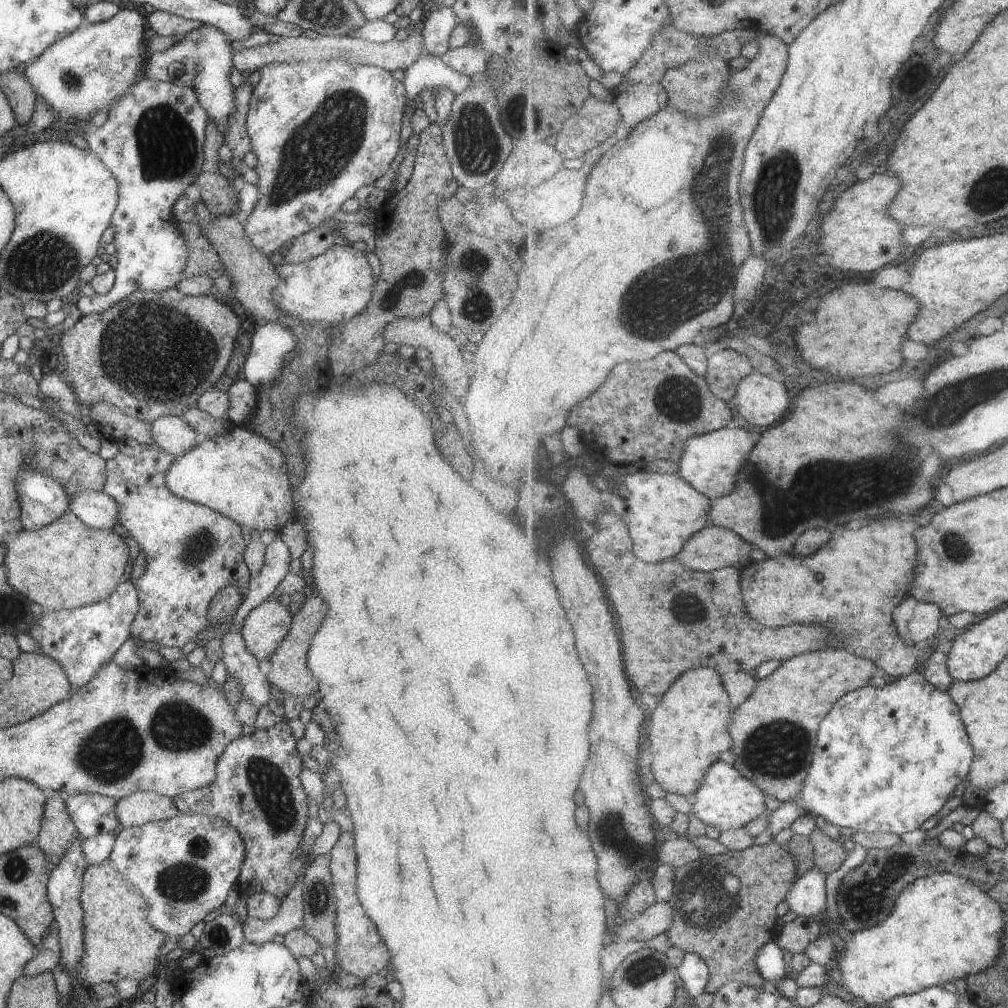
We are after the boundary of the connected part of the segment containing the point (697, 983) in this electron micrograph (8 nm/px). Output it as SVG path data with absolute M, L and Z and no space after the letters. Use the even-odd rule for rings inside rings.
M686 953L678 967L678 976L691 997L705 997L710 968L699 953Z

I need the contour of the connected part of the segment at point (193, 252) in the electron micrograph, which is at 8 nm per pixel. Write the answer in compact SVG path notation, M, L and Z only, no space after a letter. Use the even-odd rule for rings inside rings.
M177 222L177 228L187 243L186 263L182 270L184 277L207 275L212 280L224 274L224 264L198 222Z

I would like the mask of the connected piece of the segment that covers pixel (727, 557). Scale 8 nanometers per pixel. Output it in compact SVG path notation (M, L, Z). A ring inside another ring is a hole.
M709 524L701 532L691 538L690 542L675 558L687 568L694 571L713 572L722 568L733 567L740 571L753 564L752 546L734 530Z

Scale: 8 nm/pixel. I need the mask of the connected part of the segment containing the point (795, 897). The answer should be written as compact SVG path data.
M815 866L798 877L786 898L799 917L819 916L827 908L826 876Z

